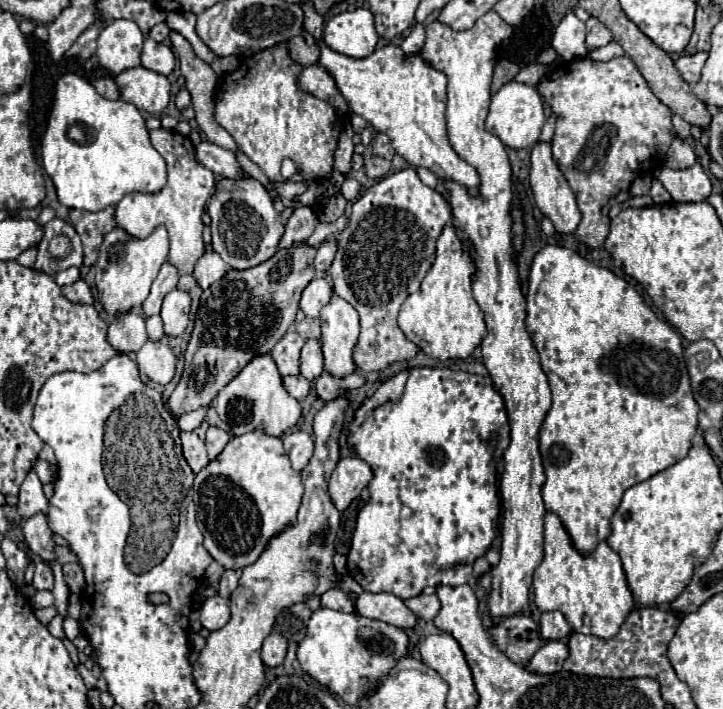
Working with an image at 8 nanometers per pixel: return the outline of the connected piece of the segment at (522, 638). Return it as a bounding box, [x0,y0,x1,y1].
[491,614,543,666]

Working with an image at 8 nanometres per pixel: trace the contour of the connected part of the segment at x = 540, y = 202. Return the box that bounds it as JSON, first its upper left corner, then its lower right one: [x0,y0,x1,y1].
[531,144,581,234]

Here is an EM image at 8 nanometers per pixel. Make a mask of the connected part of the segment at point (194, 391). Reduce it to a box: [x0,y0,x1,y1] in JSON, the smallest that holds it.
[167,246,317,416]

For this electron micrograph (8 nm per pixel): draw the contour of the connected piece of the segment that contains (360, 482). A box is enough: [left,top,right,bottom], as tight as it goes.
[329,458,373,510]

